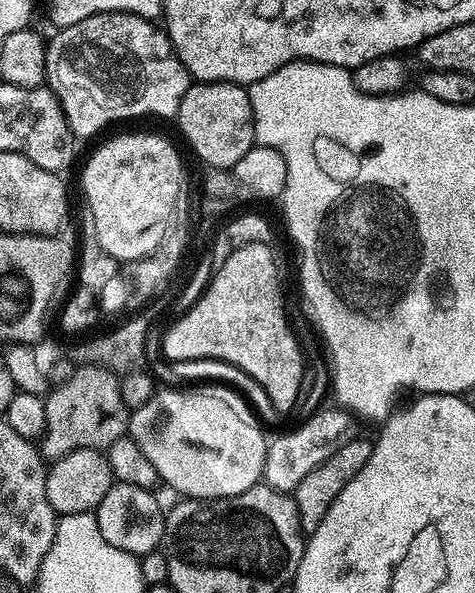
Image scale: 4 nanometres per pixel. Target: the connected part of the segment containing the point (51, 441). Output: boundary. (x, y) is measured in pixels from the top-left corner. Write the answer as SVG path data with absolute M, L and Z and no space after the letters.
M77 366L72 370L74 372L53 393L50 391L44 397L46 422L39 436L39 451L49 462L75 450L108 450L111 442L126 435L129 427L130 413L121 397L120 379L106 368Z

